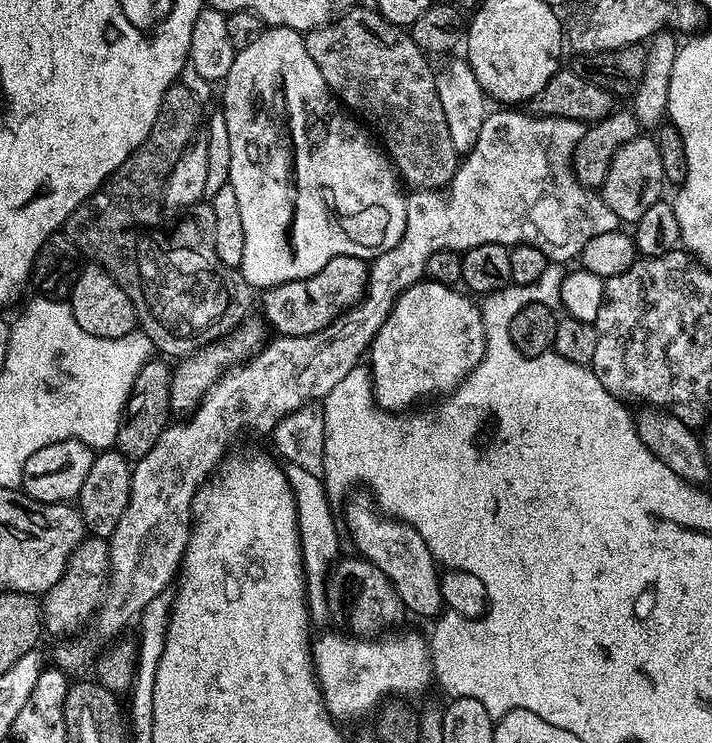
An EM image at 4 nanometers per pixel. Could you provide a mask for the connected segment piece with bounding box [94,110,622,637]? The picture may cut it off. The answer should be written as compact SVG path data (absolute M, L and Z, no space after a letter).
M500 110L504 112L489 111L482 122L482 130L478 136L478 142L475 142L472 149L457 163L456 172L452 176L452 181L446 185L446 191L441 194L436 190L416 190L407 197L408 205L406 206L406 230L402 234L402 238L398 242L398 246L394 246L390 250L386 250L371 261L368 270L368 284L364 287L364 296L352 308L347 308L345 312L338 317L332 324L327 324L321 332L315 332L309 336L281 336L277 335L276 340L269 339L264 347L252 357L251 360L234 368L229 368L220 380L208 393L204 395L204 400L201 402L190 415L187 417L188 424L169 423L163 434L158 438L158 442L154 442L154 450L150 450L150 454L146 454L141 460L135 461L132 470L132 481L130 482L130 502L126 506L126 510L122 514L122 518L118 518L118 526L114 526L114 534L109 536L108 549L110 550L110 566L108 567L108 582L106 585L106 595L100 602L99 609L94 617L94 625L104 636L119 637L124 627L128 623L130 625L139 617L140 613L146 610L146 606L150 603L159 601L164 596L163 592L169 591L170 585L177 579L180 571L180 561L184 559L184 547L188 544L188 534L194 519L192 514L192 499L196 497L196 491L219 469L222 461L225 459L228 447L249 428L252 432L271 433L276 424L280 420L286 418L292 411L298 410L309 401L323 401L325 396L330 394L330 390L334 390L334 386L338 386L338 382L342 382L342 378L346 378L346 374L350 374L350 370L354 370L361 363L362 357L369 351L372 340L378 334L378 330L382 326L382 322L386 322L386 318L390 314L390 310L394 306L394 302L407 290L411 284L416 284L419 280L425 279L424 271L426 270L426 262L430 262L430 254L434 254L438 250L446 250L449 248L451 252L459 252L461 254L468 251L474 246L482 246L483 244L503 244L505 246L515 246L517 244L525 244L526 246L534 246L538 250L542 250L542 254L548 256L549 261L556 260L572 260L575 261L579 257L582 246L586 246L586 242L590 242L590 238L596 237L598 234L610 234L617 231L621 227L622 221L614 214L614 210L610 210L610 206L606 206L603 195L599 191L588 188L584 184L578 182L578 178L571 172L568 176L560 176L560 166L562 166L562 158L556 154L562 152L552 152L544 144L544 138L536 138L536 132L544 130L542 124L536 122L546 122L546 116L539 114L529 114L524 110Z

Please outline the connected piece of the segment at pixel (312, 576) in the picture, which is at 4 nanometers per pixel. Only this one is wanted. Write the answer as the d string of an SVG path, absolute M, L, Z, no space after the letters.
M285 465L285 476L291 486L295 500L296 528L299 530L300 553L303 554L304 599L309 619L316 625L329 621L328 603L326 602L325 582L334 561L339 557L340 540L330 510L331 501L324 488L323 479L311 474L299 466Z

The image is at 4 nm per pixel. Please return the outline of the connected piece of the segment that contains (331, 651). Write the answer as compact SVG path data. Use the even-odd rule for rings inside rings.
M328 632L311 641L310 653L316 683L320 688L320 696L324 699L324 708L333 721L360 720L368 715L371 717L389 698L420 696L427 690L428 683L433 683L429 641L425 637L423 640L416 632L399 632L384 634L379 638L351 638L352 640L347 640L336 632Z

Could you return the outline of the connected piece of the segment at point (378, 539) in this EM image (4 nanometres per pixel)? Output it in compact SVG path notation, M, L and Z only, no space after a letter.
M353 491L343 501L342 507L344 507L344 524L348 527L353 542L356 543L355 551L362 554L363 559L378 566L378 570L382 570L386 578L390 578L394 590L398 590L398 598L402 598L405 609L411 615L413 612L416 616L439 617L445 603L440 589L438 562L432 557L432 552L426 546L422 534L418 534L414 526L377 511L367 491Z

